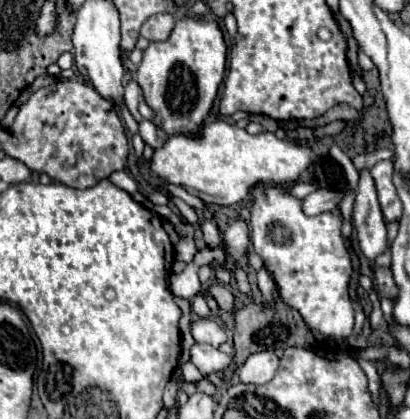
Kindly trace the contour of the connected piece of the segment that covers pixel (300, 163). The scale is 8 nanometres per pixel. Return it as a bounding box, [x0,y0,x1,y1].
[149,120,311,206]

